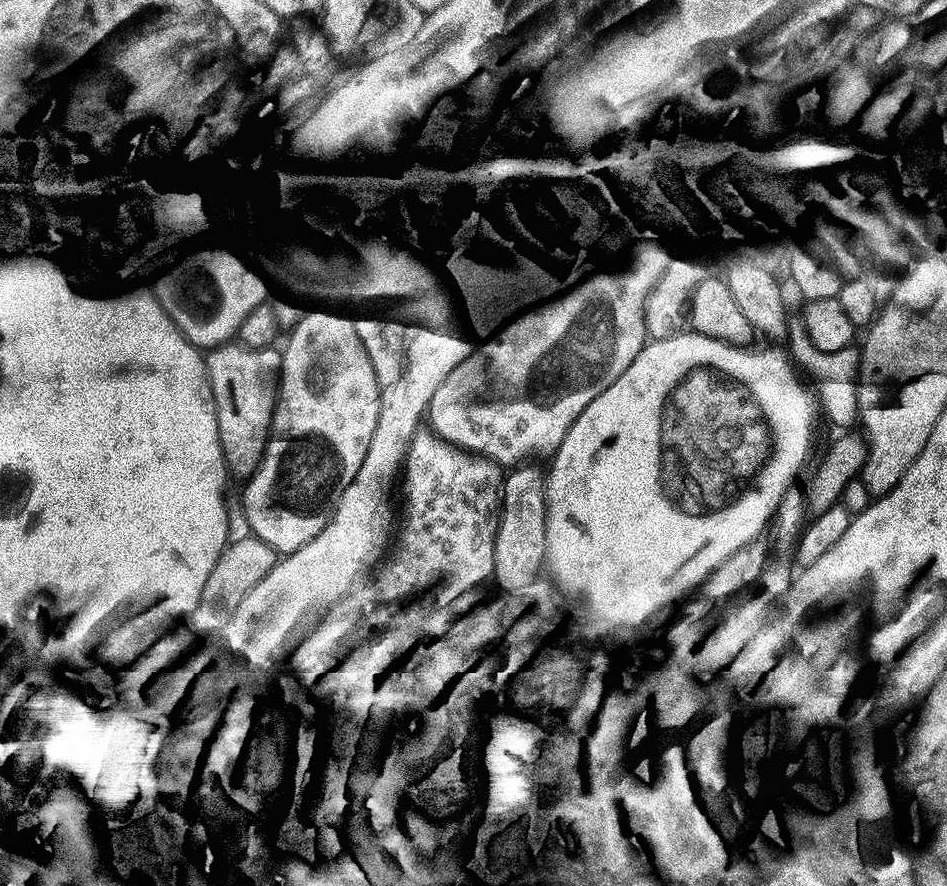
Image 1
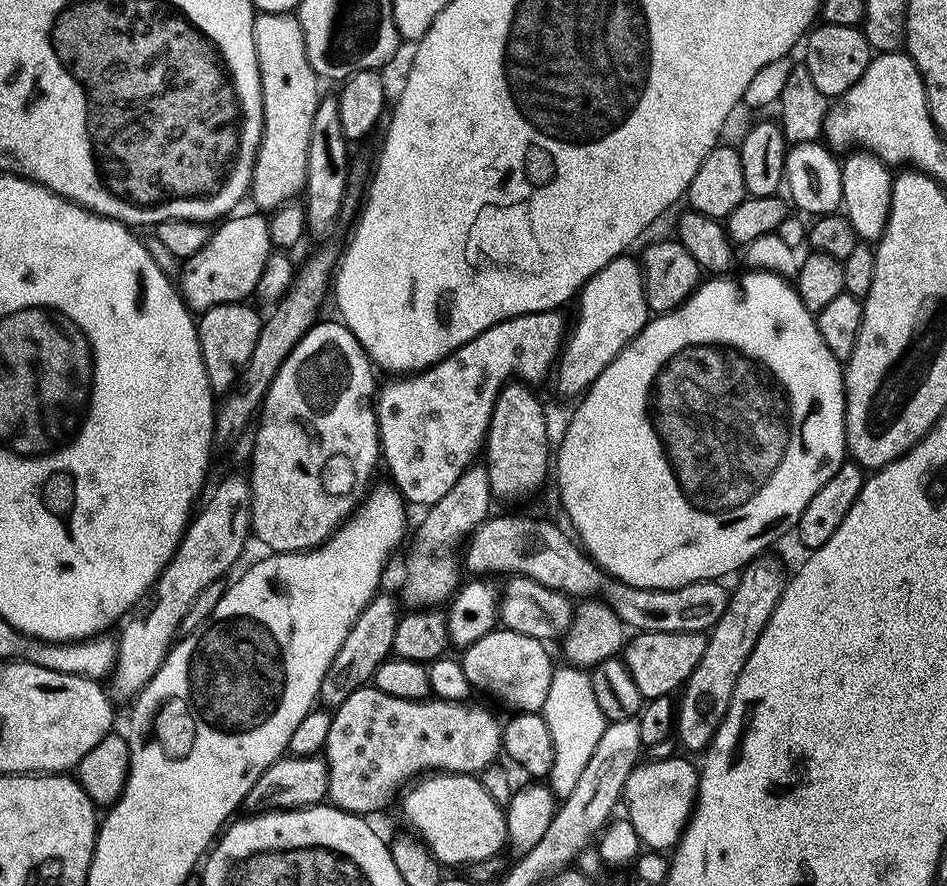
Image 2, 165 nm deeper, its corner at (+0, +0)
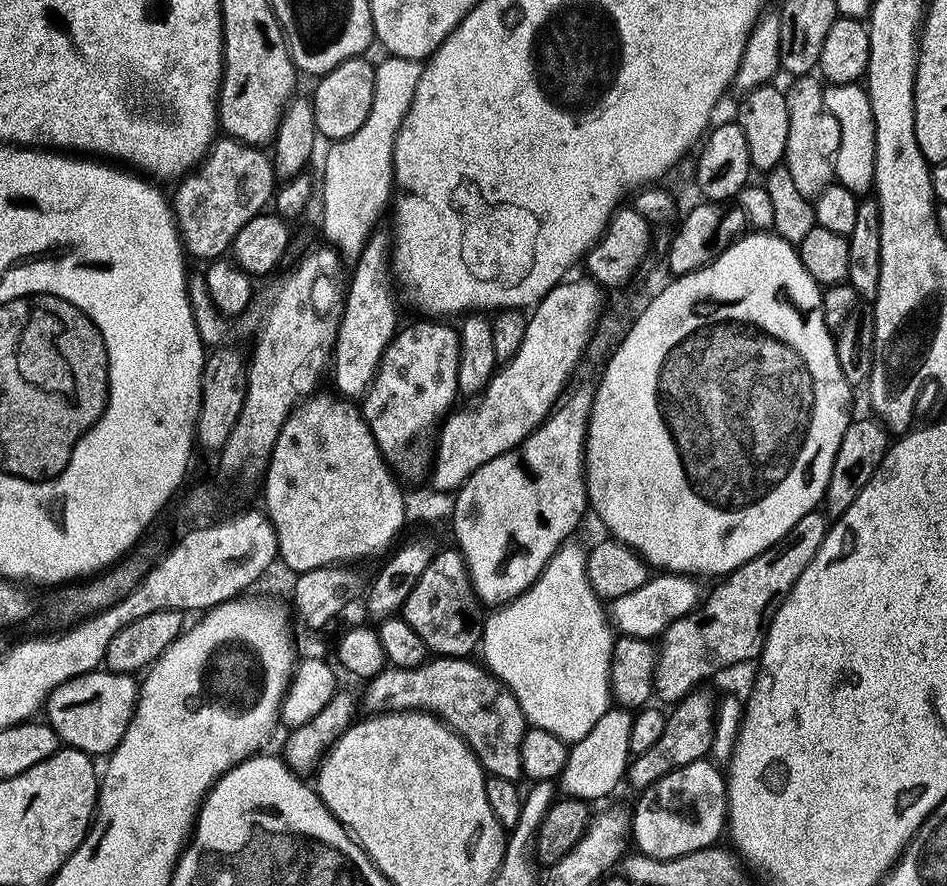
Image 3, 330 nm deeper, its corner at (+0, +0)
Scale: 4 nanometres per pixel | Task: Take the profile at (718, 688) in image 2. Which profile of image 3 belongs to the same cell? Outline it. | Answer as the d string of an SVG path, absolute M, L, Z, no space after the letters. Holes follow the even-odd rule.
M693 690L679 701L667 713L664 721L664 729L662 730L662 738L658 738L658 742L654 742L654 746L650 746L650 750L646 750L640 756L632 756L626 773L627 783L632 783L636 790L649 788L655 780L661 780L667 772L673 772L675 768L686 766L695 760L705 759L712 751L712 736L715 733L716 711L718 696L712 692L700 692L704 690Z

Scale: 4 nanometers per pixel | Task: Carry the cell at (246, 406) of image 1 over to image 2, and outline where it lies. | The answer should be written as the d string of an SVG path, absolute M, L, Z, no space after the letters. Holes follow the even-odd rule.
M248 302L223 304L199 313L196 333L213 393L227 392L236 383L237 375L250 362L250 354L254 354L262 316L259 316L250 305Z

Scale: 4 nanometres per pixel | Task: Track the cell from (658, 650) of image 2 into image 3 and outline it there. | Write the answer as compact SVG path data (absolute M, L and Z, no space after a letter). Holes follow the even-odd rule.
M823 511L807 512L790 526L790 530L774 546L767 548L762 554L750 558L740 568L735 568L727 576L719 581L720 584L699 606L692 612L688 612L684 617L678 618L667 629L658 640L658 651L656 654L656 682L654 692L657 697L668 703L668 706L675 705L684 699L689 692L693 691L703 682L707 676L715 674L719 668L732 668L735 664L744 664L747 660L759 661L764 643L768 637L770 626L774 622L774 614L782 606L782 602L790 594L794 582L802 578L802 570L810 566L814 554L818 554L818 546L826 538L830 520Z

